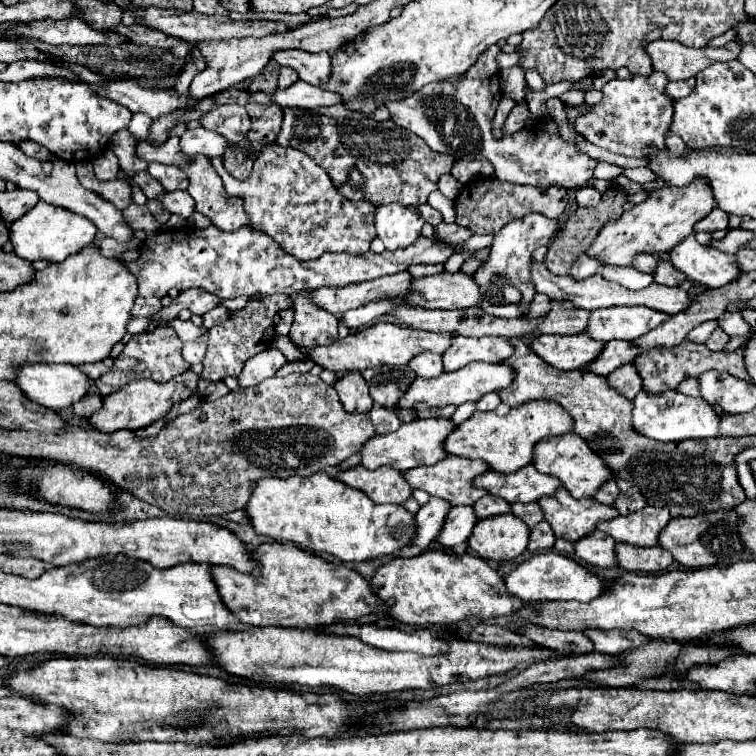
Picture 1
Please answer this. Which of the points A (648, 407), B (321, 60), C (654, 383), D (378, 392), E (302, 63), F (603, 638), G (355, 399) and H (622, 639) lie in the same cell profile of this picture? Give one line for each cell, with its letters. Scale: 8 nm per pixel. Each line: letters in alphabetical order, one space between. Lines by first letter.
A
B E
C
D
F H
G

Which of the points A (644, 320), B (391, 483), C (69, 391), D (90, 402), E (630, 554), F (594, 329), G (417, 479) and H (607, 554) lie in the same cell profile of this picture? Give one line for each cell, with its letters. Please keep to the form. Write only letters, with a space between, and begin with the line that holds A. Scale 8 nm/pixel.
A F
B
C
D
E
G
H

